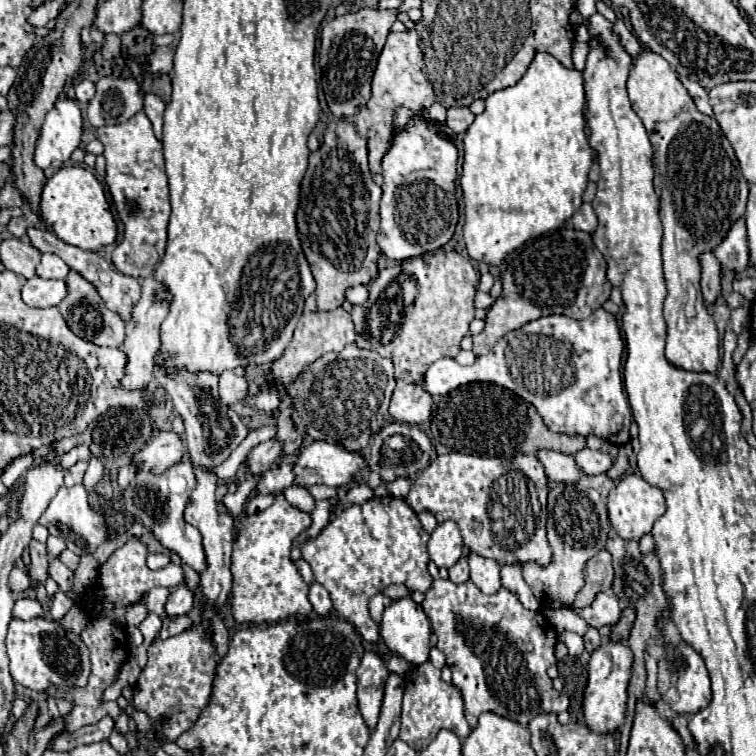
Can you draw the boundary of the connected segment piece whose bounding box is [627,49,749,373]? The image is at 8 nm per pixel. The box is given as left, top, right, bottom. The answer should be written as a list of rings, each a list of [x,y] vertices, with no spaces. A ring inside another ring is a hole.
[[[643,49],[635,59],[633,59],[633,69],[627,79],[627,91],[629,99],[633,105],[633,111],[637,117],[643,121],[649,141],[653,145],[653,169],[655,169],[655,193],[659,197],[661,209],[659,217],[663,223],[663,273],[667,281],[667,299],[665,299],[665,321],[667,321],[667,347],[665,347],[665,357],[673,367],[685,369],[685,371],[707,371],[715,373],[719,365],[719,333],[715,327],[713,317],[707,313],[703,307],[703,297],[699,289],[699,255],[705,251],[713,251],[719,241],[723,239],[725,231],[731,227],[731,223],[745,213],[745,203],[747,203],[747,193],[749,193],[749,183],[745,181],[739,161],[733,153],[731,143],[727,137],[721,133],[719,123],[713,117],[707,117],[697,111],[691,95],[687,93],[685,85],[679,81],[677,73],[671,69],[671,65],[661,57],[655,55],[653,51]],[[693,285],[697,289],[697,315],[693,319],[687,319],[683,313],[683,307],[689,299],[687,287]]]

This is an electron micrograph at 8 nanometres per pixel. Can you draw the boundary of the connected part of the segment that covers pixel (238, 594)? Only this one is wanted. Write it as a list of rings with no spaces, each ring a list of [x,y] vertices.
[[[279,495],[263,513],[239,521],[231,555],[231,613],[237,623],[271,625],[291,617],[309,617],[307,585],[289,559],[293,537],[303,533],[309,525],[311,517],[289,505],[283,495]]]

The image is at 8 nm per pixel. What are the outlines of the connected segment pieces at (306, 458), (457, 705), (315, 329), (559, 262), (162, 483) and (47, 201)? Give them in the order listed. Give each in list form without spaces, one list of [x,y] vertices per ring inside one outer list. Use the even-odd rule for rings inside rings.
[[[313,441],[295,461],[295,485],[305,487],[323,483],[329,487],[343,487],[353,481],[363,467],[365,457],[361,451],[347,451],[341,445]]]
[[[431,661],[419,665],[413,669],[413,673],[407,677],[407,687],[403,695],[403,711],[401,711],[401,733],[399,739],[403,739],[407,745],[411,745],[415,751],[425,749],[435,735],[441,729],[453,731],[459,739],[465,739],[471,731],[465,715],[463,715],[463,699],[459,689],[445,683],[441,679],[441,671],[431,665]]]
[[[339,307],[335,311],[305,311],[297,323],[297,329],[295,329],[295,335],[293,335],[293,341],[289,343],[285,349],[283,355],[273,363],[271,371],[263,375],[263,385],[259,387],[259,393],[253,397],[253,405],[261,411],[267,411],[267,413],[275,413],[279,409],[279,401],[281,401],[281,395],[279,393],[273,393],[269,391],[269,385],[273,381],[277,381],[279,385],[287,385],[287,383],[293,383],[301,371],[311,365],[313,361],[317,361],[321,355],[325,355],[327,351],[341,351],[345,345],[353,343],[355,341],[355,323],[351,319],[351,315]]]
[[[557,229],[551,231],[531,243],[523,245],[525,249],[517,249],[509,259],[507,259],[507,269],[501,275],[503,281],[503,293],[501,297],[493,303],[493,307],[487,311],[485,317],[485,329],[481,335],[473,337],[473,351],[477,355],[485,355],[493,349],[493,345],[509,331],[523,327],[525,323],[545,317],[545,315],[567,315],[571,319],[585,319],[589,317],[597,307],[601,307],[611,293],[611,283],[607,279],[607,263],[601,255],[601,251],[593,245],[593,239],[589,233],[575,231],[575,229]]]
[[[189,461],[175,463],[163,473],[151,473],[151,471],[141,469],[135,475],[135,479],[129,483],[129,489],[123,491],[123,507],[127,515],[137,517],[151,533],[155,533],[157,541],[163,547],[177,553],[183,559],[183,563],[191,565],[195,571],[201,573],[205,569],[201,533],[199,529],[191,527],[183,519],[183,511],[185,511],[185,505],[187,505],[187,499],[193,487],[195,487],[195,475],[193,475],[193,467]]]
[[[63,167],[43,187],[39,203],[39,225],[49,229],[57,239],[83,251],[97,251],[117,237],[109,203],[97,177],[85,167]]]

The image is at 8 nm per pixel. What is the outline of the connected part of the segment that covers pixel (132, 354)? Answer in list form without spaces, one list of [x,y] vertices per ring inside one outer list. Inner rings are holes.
[[[147,277],[143,287],[141,287],[141,299],[133,307],[133,317],[125,325],[127,337],[125,337],[125,343],[123,343],[121,349],[127,355],[127,365],[125,365],[125,377],[119,381],[121,389],[137,391],[137,389],[145,389],[145,387],[151,385],[151,381],[153,381],[153,361],[155,361],[155,355],[157,355],[159,345],[161,345],[159,343],[159,325],[167,317],[167,299],[169,299],[169,295],[165,293],[165,289],[153,277]]]

